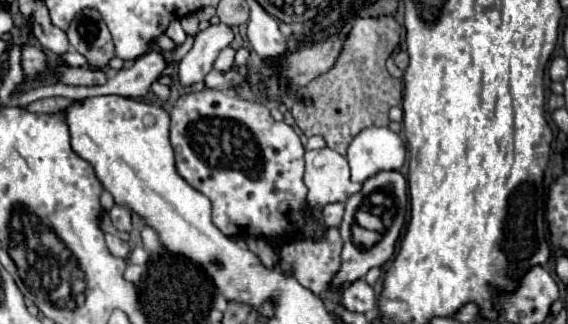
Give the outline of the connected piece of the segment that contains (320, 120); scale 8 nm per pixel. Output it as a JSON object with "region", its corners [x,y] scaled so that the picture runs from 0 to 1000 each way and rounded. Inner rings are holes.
{"region":[[[678,49],[678,56],[632,56],[621,74],[621,93],[607,130],[607,148],[597,173],[597,185],[590,191],[590,204],[565,228],[562,241],[548,247],[537,265],[537,290],[551,302],[551,327],[533,327],[530,315],[516,315],[512,321],[512,352],[523,377],[523,389],[530,395],[530,407],[537,420],[569,420],[576,438],[576,457],[597,469],[600,481],[607,481],[607,463],[614,451],[614,438],[639,401],[650,389],[685,389],[685,333],[688,327],[706,327],[706,296],[710,296],[710,265],[706,247],[692,241],[681,210],[678,210],[678,185],[692,167],[692,154],[702,136],[702,74],[695,68],[695,56]]]}

